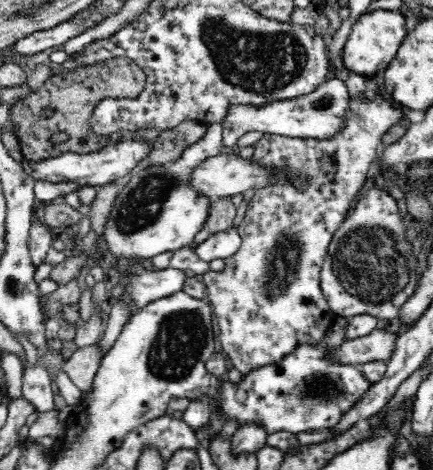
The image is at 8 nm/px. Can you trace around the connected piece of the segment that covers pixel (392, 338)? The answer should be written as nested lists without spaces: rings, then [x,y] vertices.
[[[382,324],[366,336],[348,339],[340,345],[333,358],[356,365],[374,361],[386,363],[396,348],[397,338],[398,334],[386,331]]]

